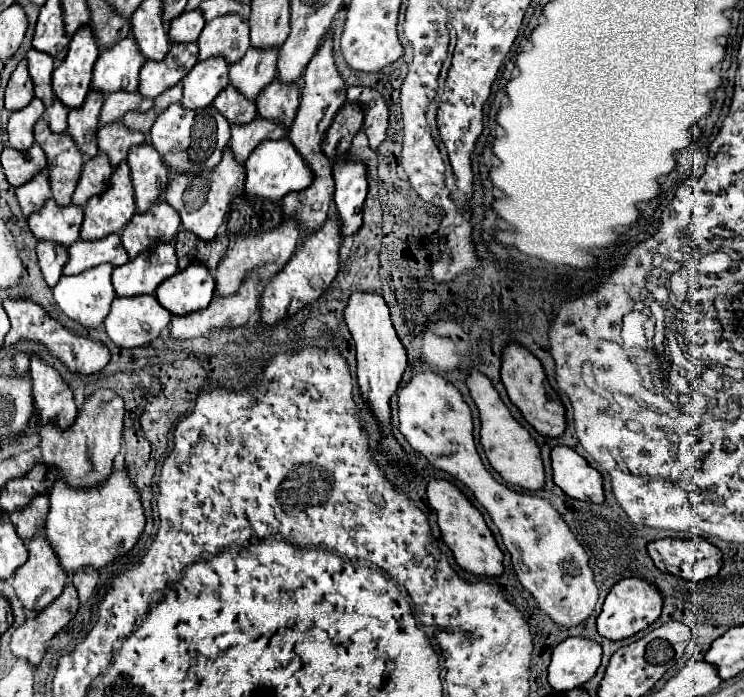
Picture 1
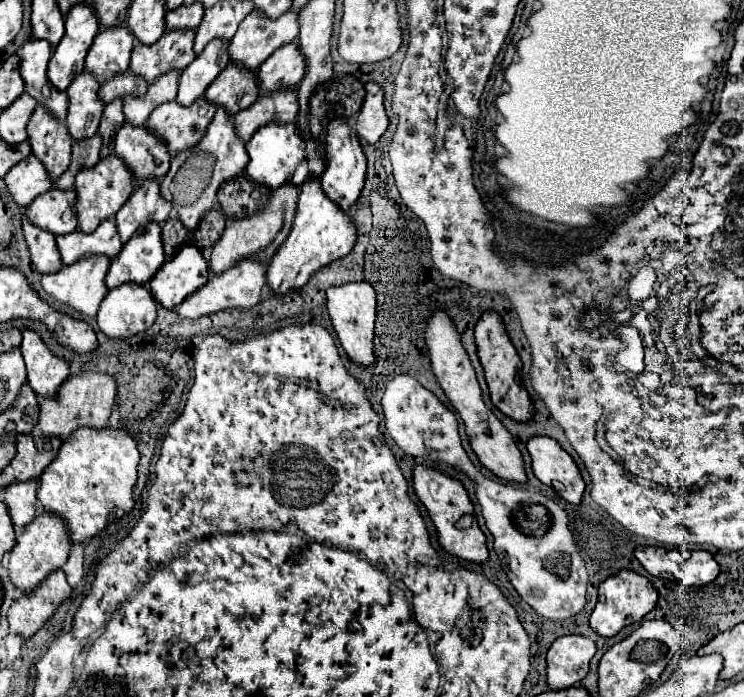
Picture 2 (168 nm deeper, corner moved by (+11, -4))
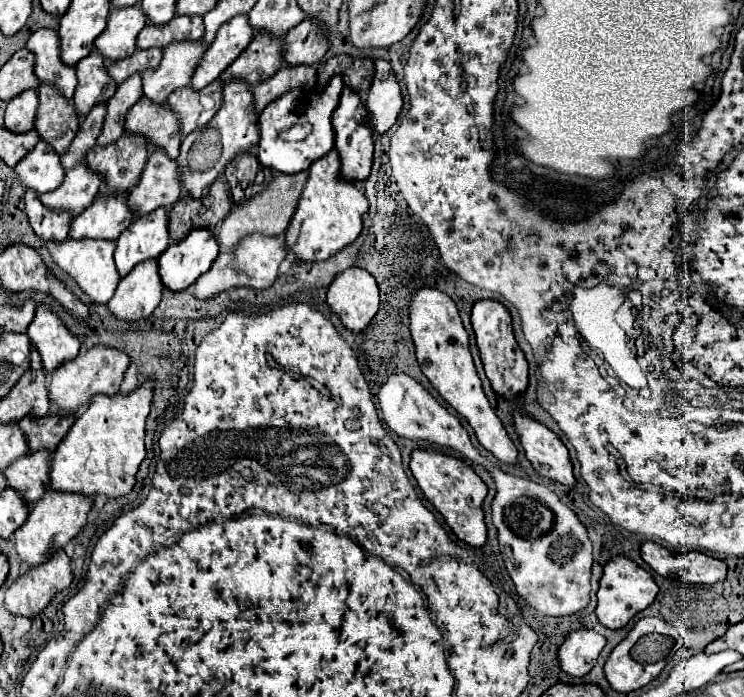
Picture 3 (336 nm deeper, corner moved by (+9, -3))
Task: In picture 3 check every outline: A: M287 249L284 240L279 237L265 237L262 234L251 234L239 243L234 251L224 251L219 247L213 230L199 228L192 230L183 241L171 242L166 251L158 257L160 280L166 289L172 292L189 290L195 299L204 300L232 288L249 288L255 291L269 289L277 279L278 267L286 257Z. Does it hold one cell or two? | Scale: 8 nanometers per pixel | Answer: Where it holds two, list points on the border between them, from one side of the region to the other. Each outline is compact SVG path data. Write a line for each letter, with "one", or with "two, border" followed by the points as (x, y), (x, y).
A: two, border (220, 248), (209, 268), (189, 289)

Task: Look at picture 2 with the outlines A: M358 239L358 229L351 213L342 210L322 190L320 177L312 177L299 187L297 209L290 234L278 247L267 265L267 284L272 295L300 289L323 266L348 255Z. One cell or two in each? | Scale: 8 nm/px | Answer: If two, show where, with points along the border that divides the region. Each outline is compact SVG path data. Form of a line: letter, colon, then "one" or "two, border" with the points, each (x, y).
A: one

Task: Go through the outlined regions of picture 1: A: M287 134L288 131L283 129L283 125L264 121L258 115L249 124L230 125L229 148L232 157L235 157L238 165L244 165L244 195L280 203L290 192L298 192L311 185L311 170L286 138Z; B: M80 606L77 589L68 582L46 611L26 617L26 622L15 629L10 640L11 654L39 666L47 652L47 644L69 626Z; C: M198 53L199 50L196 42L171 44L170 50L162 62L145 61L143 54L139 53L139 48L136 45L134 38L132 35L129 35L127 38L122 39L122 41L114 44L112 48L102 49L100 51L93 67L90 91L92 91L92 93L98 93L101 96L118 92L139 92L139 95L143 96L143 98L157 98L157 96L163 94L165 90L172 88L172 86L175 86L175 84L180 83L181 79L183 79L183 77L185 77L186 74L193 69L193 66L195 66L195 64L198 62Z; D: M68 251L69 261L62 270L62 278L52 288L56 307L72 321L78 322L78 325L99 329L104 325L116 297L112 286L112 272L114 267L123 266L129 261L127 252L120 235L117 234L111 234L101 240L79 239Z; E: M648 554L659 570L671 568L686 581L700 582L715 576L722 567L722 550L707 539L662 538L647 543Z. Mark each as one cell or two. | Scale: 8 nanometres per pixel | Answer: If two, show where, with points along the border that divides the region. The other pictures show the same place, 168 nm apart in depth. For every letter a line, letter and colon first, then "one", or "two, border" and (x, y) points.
A: two, border (285, 138), (267, 138), (249, 155), (244, 164)
B: one
C: two, border (146, 61), (140, 67), (138, 91)
D: two, border (113, 267), (106, 262), (74, 275), (62, 275)
E: one

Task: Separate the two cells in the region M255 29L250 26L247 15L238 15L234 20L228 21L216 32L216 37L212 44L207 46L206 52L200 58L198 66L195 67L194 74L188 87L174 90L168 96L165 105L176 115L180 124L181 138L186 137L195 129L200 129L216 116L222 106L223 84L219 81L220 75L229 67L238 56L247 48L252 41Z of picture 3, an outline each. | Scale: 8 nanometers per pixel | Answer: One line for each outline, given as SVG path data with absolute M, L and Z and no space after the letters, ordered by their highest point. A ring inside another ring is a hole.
M238 15L234 20L221 25L213 43L207 46L195 67L189 87L200 91L219 80L222 72L247 48L254 34L255 29L250 26L247 15Z
M217 80L200 91L194 91L188 86L174 90L168 96L165 105L178 119L181 138L204 127L216 116L222 106L222 91L223 84Z

